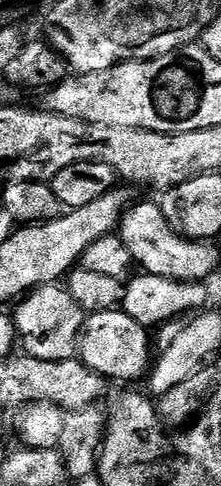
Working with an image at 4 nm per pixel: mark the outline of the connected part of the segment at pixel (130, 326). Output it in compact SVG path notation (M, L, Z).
M122 309L95 310L86 319L83 333L77 343L77 350L78 353L83 353L80 354L81 361L90 370L96 370L108 380L139 378L151 358L151 346L147 343L147 334L149 334L148 327L127 317Z

